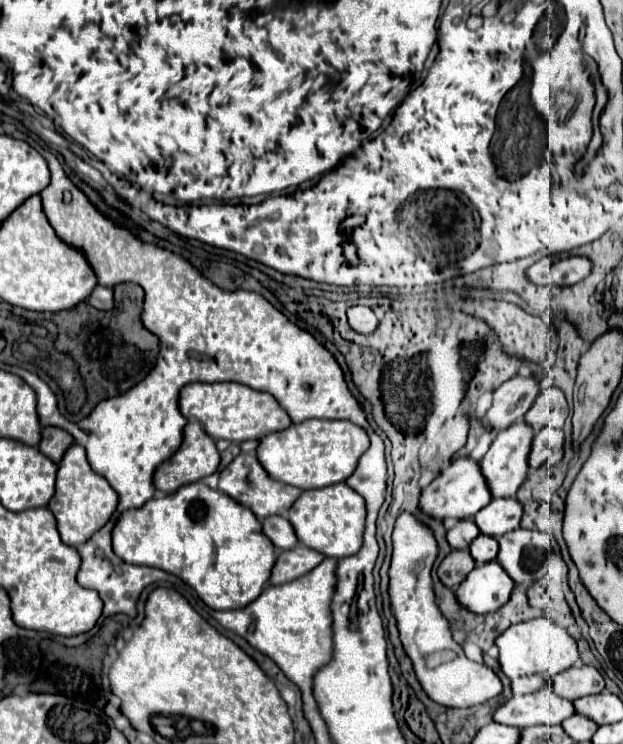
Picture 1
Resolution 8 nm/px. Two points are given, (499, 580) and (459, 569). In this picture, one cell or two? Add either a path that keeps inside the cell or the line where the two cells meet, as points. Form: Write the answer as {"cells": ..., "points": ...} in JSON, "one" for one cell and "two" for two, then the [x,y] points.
{"cells":"two","points":[[454,589],[461,585],[463,581],[465,581],[465,579],[469,576],[469,573],[476,567],[476,565]]}

